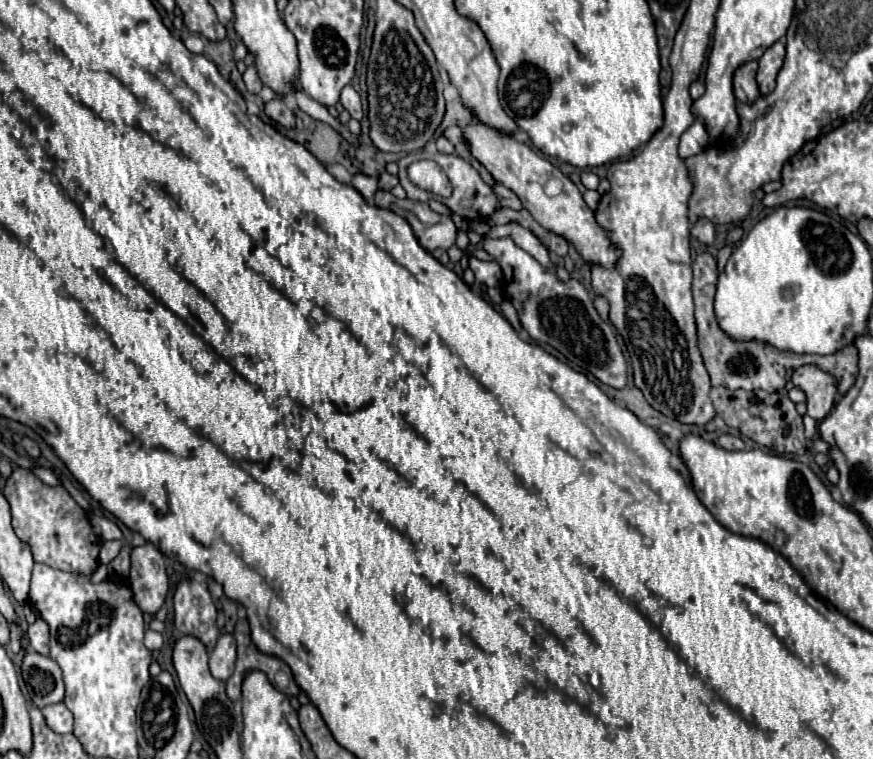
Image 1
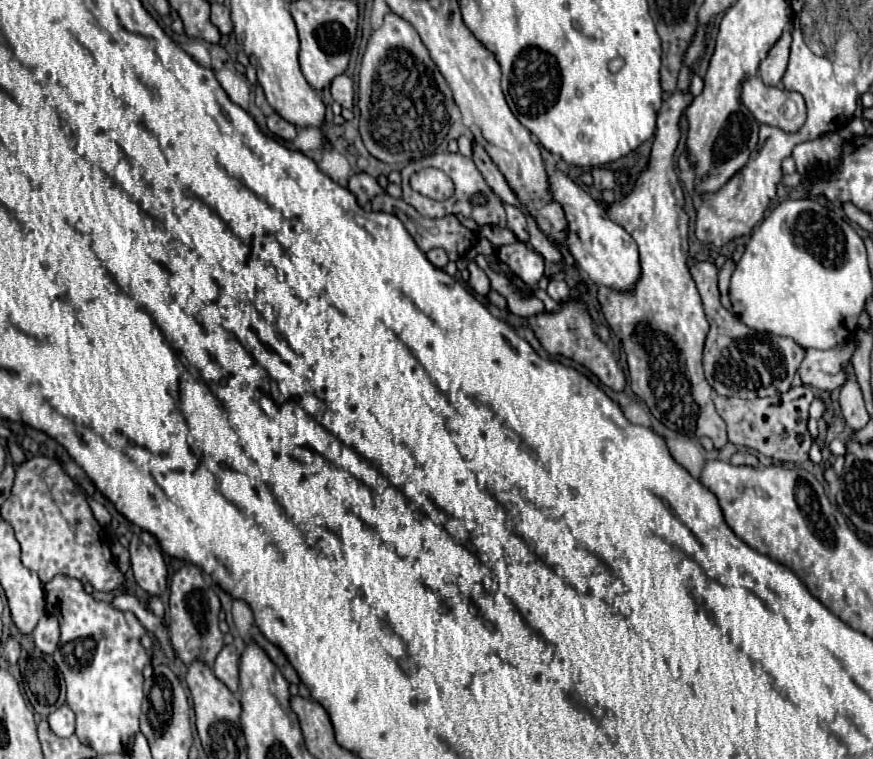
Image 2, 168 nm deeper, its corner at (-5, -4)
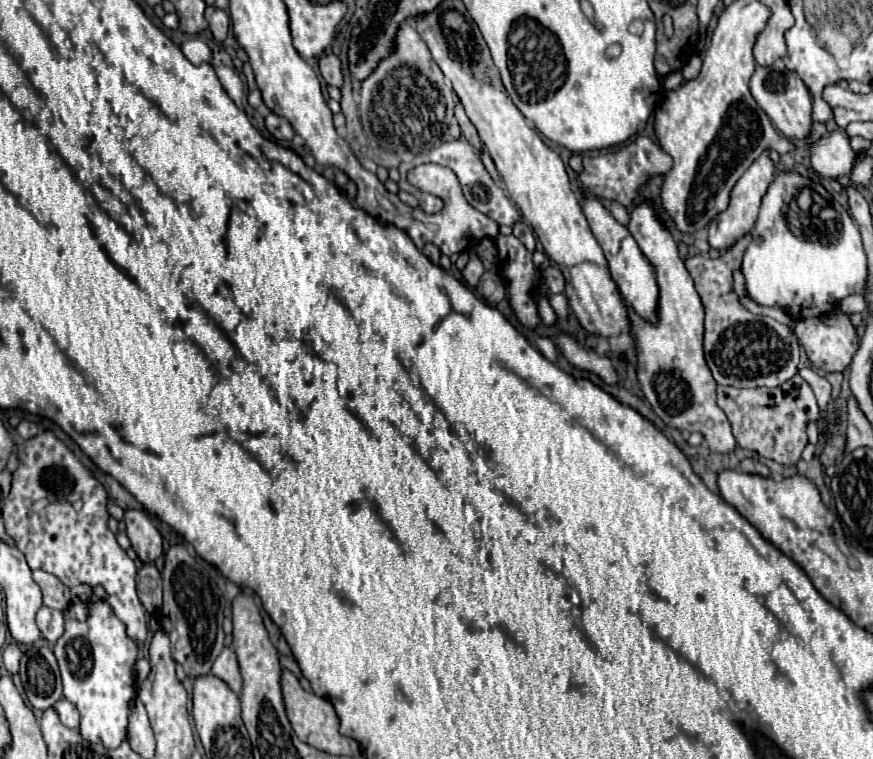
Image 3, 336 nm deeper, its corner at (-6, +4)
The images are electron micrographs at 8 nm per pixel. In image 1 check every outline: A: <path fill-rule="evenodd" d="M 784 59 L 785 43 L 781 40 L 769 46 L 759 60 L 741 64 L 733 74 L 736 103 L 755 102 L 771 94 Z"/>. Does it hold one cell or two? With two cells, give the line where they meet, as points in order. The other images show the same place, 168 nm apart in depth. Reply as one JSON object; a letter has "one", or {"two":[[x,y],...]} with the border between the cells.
{"A":{"two":[[757,60],[756,85],[761,96]]}}

